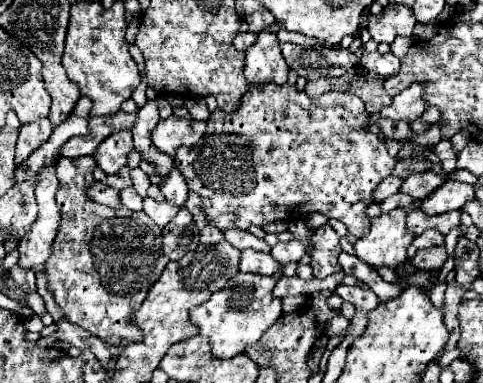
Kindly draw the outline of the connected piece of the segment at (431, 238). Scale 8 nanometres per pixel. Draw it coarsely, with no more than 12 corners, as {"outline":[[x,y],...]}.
{"outline":[[436,229],[414,237],[408,247],[408,259],[420,247],[444,245],[444,235]]}

